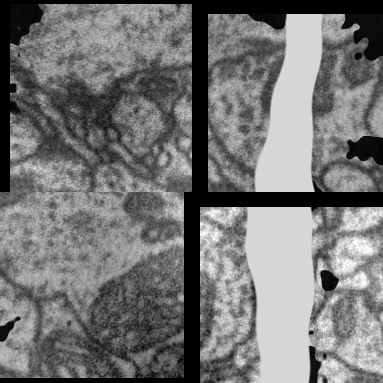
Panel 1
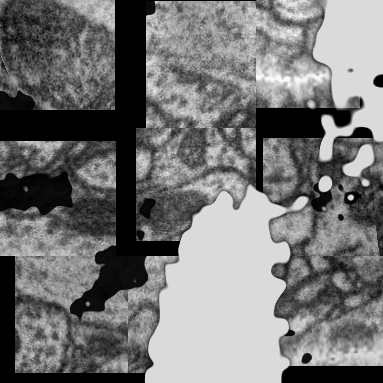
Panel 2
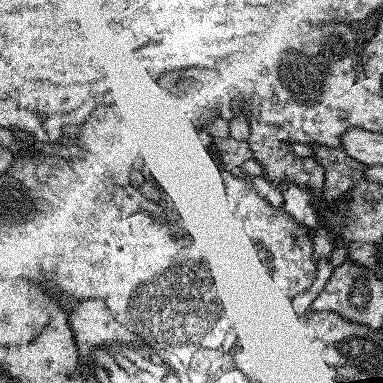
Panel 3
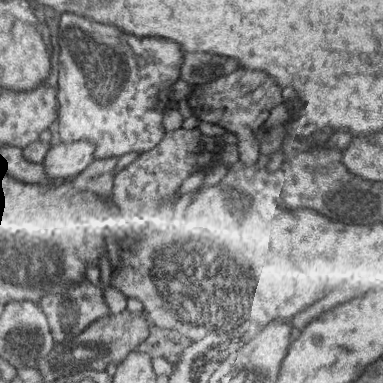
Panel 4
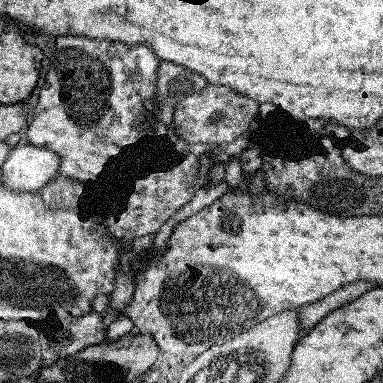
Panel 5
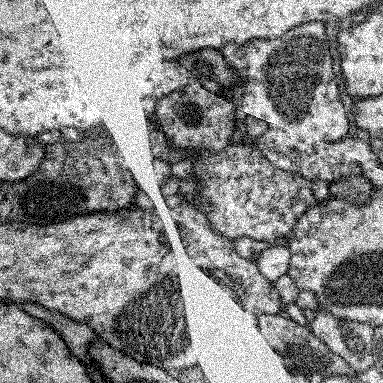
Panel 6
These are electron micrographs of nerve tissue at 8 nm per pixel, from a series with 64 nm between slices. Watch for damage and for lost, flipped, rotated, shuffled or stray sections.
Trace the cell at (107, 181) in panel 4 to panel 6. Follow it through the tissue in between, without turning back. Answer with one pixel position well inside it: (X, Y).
(359, 191)

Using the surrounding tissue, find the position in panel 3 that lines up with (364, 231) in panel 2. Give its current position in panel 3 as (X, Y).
(307, 104)

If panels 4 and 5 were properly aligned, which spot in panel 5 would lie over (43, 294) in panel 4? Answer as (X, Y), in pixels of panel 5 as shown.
(36, 310)

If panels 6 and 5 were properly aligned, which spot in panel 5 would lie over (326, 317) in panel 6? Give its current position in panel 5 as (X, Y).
(88, 324)

